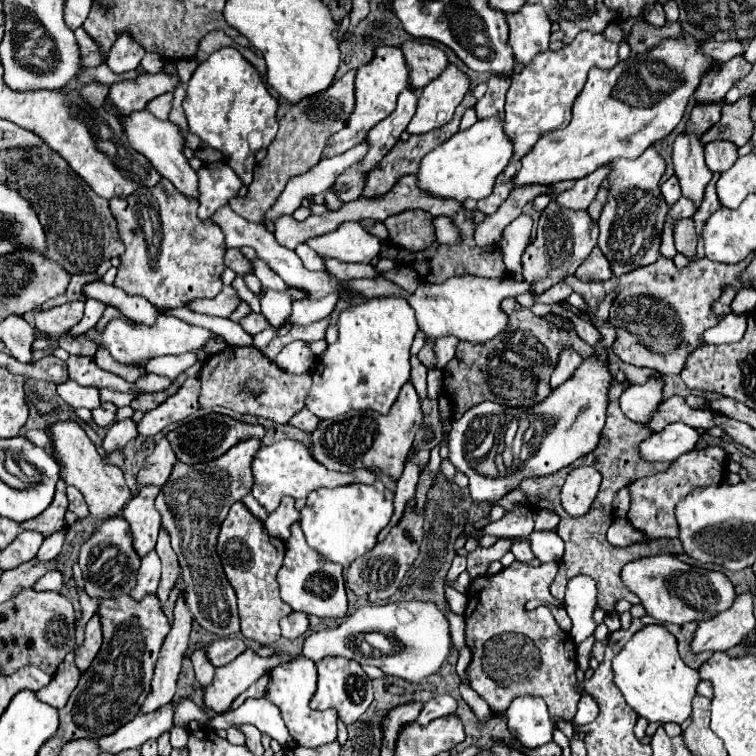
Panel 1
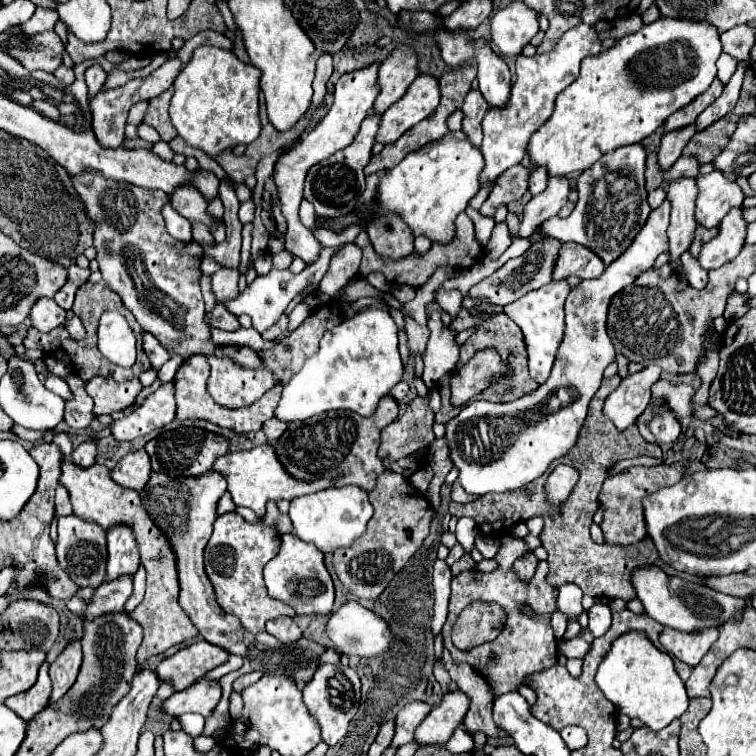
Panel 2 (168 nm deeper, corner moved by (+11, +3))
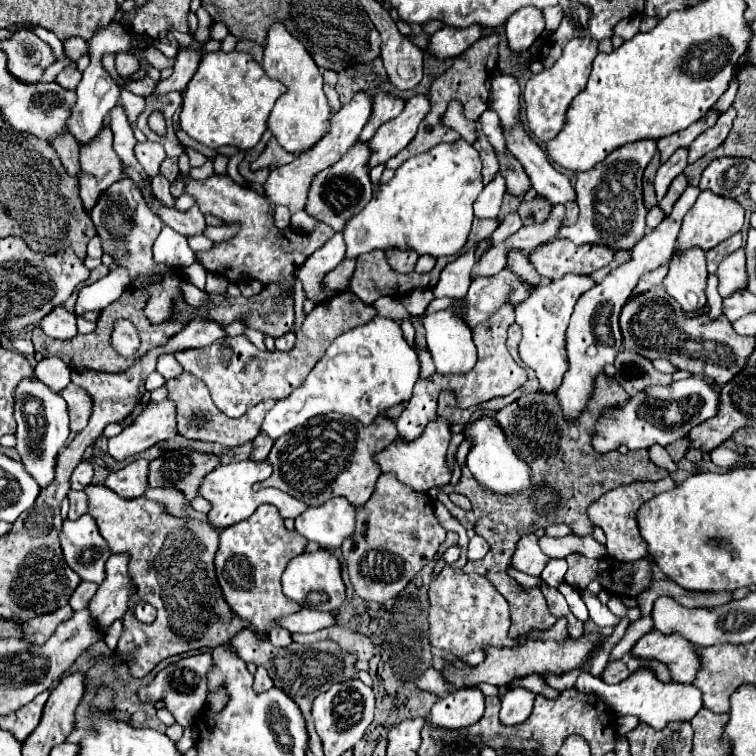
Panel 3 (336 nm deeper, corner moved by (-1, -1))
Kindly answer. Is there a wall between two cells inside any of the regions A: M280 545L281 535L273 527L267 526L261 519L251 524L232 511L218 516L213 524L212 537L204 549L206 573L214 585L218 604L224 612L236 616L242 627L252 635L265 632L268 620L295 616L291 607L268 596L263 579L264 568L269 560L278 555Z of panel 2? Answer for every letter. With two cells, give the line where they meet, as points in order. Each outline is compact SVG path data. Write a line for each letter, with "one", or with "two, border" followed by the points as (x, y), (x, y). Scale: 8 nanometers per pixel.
A: one

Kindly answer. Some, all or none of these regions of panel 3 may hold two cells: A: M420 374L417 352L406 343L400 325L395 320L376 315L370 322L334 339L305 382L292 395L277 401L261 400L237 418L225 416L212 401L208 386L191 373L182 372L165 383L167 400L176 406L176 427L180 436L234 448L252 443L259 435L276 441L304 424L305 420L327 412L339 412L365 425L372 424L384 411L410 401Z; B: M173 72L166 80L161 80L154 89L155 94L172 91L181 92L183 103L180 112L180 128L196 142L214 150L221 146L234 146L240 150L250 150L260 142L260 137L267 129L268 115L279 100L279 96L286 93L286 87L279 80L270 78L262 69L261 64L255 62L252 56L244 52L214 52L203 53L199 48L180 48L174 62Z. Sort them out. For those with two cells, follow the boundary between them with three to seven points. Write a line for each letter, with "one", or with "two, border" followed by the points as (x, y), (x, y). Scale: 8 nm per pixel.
A: two, border (275, 401), (260, 422), (259, 434)
B: two, border (203, 53), (193, 76), (187, 82), (182, 93)

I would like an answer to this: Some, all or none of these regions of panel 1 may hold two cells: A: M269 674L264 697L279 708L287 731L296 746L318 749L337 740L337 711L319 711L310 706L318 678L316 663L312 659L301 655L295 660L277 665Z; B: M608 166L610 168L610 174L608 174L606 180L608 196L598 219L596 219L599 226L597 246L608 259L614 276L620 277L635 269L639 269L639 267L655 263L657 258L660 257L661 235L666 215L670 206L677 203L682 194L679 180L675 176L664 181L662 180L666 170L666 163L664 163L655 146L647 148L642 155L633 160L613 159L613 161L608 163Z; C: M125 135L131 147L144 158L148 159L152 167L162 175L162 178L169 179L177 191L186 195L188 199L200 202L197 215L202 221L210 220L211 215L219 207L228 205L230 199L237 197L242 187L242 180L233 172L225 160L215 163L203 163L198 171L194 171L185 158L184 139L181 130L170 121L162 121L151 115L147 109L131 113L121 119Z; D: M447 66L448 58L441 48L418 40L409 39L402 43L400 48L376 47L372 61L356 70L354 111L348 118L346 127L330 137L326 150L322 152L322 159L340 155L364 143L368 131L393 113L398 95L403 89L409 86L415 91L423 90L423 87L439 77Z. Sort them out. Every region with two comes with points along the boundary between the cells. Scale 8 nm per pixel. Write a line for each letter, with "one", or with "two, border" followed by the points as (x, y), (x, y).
A: one
B: two, border (662, 180), (660, 183), (660, 193), (670, 205)
C: two, border (196, 171), (197, 186), (199, 200)
D: two, border (400, 48), (408, 71), (408, 85)

